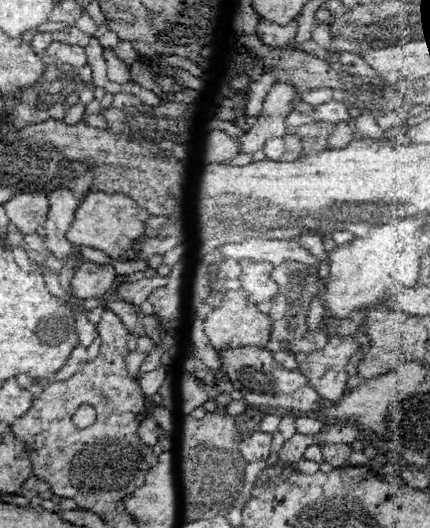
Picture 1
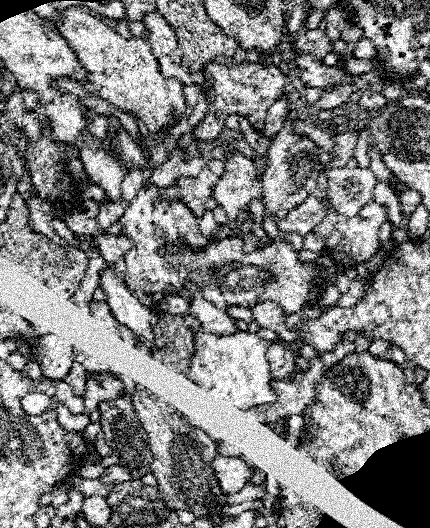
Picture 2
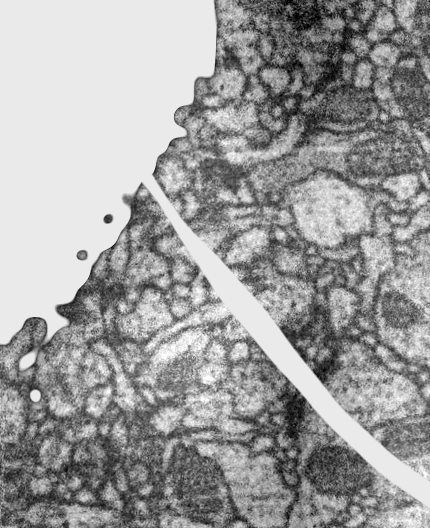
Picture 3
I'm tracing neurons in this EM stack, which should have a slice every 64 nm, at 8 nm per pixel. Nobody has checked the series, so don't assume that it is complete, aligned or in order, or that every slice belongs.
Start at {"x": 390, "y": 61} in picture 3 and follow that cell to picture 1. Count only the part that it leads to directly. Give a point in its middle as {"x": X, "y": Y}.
{"x": 72, "y": 55}

